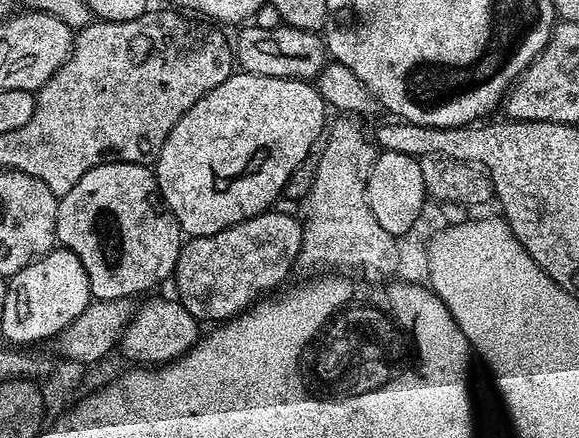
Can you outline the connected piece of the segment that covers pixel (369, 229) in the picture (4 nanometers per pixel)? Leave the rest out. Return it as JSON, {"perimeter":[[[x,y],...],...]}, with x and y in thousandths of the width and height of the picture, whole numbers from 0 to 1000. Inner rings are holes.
{"perimeter":[[[584,267],[561,301],[563,338],[549,363],[542,420],[535,427],[535,466],[525,489],[513,607],[528,619],[549,619],[542,623],[577,623],[585,614],[620,619],[625,628],[655,628],[672,639],[680,632],[672,628],[686,623],[694,582],[687,575],[689,548],[668,532],[656,505],[649,505],[642,477],[636,477],[632,425],[649,336],[618,281],[623,279],[611,267]]]}

